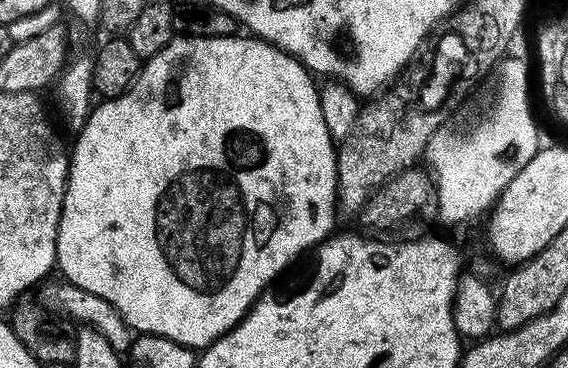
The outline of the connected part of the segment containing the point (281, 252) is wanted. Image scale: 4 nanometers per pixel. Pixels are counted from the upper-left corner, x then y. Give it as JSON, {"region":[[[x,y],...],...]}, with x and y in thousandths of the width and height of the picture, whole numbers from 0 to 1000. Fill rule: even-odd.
{"region":[[[415,90],[412,95],[317,95],[310,92],[306,106],[283,133],[269,158],[257,163],[250,174],[238,228],[217,258],[202,269],[192,269],[174,283],[155,310],[146,345],[139,356],[139,370],[132,378],[132,402],[127,397],[121,410],[121,462],[118,470],[118,511],[111,538],[111,565],[107,568],[107,601],[100,622],[100,688],[97,709],[100,736],[116,766],[136,774],[144,791],[164,796],[171,807],[181,807],[192,818],[213,851],[217,870],[231,886],[232,902],[245,910],[285,910],[315,929],[326,943],[338,948],[356,948],[366,943],[379,921],[386,921],[394,905],[414,889],[428,870],[435,842],[447,829],[456,810],[458,783],[468,758],[477,758],[477,745],[489,736],[496,715],[505,715],[505,701],[516,715],[535,688],[546,685],[549,674],[567,658],[572,647],[592,625],[590,584],[593,587],[593,533],[597,527],[597,438],[593,429],[593,389],[579,361],[579,340],[572,340],[572,318],[565,318],[565,274],[562,272],[562,236],[551,212],[549,196],[540,190],[540,179],[528,160],[519,160],[509,144],[502,144],[493,128],[482,128],[477,117],[468,117],[465,106],[437,101],[433,92]]]}

